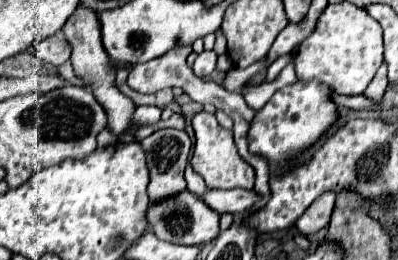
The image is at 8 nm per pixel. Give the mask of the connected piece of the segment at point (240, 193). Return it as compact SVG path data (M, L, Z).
M207 190L207 194L201 196L201 200L215 210L217 214L239 214L243 212L247 206L251 206L251 202L255 202L255 198L259 198L253 190Z

